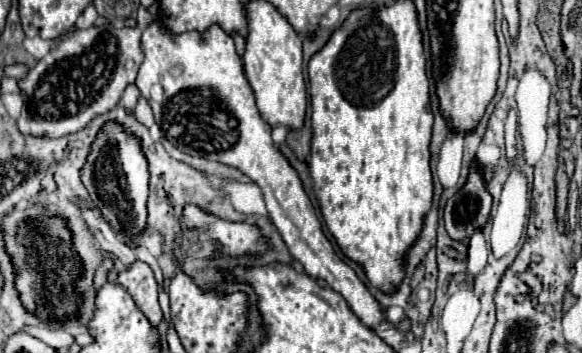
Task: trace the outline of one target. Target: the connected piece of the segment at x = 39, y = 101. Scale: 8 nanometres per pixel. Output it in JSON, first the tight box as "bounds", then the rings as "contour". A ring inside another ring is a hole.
{"bounds":[17,25,143,137],"contour":[[[97,25],[87,29],[73,29],[69,37],[63,37],[59,45],[49,51],[41,61],[35,63],[35,67],[29,69],[27,77],[19,79],[19,89],[23,95],[23,111],[17,119],[17,127],[23,135],[33,137],[63,137],[69,133],[81,131],[95,115],[101,115],[109,109],[113,109],[123,93],[123,89],[135,81],[139,65],[143,61],[141,47],[141,29],[101,29]]]}

